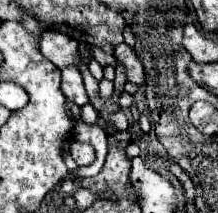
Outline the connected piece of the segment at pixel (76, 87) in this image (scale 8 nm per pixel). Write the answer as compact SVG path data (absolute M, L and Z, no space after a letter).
M65 66L65 70L61 70L63 78L61 78L61 90L65 94L65 98L73 100L77 106L85 106L89 102L85 86L83 86L83 78L81 78L81 70L77 70L77 66Z

